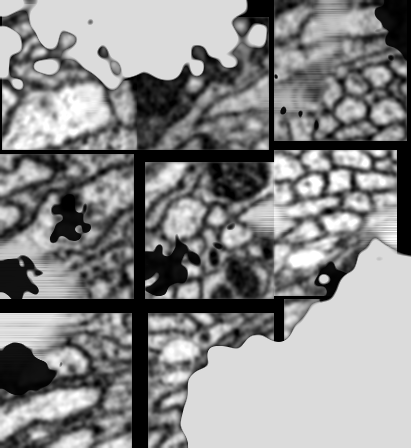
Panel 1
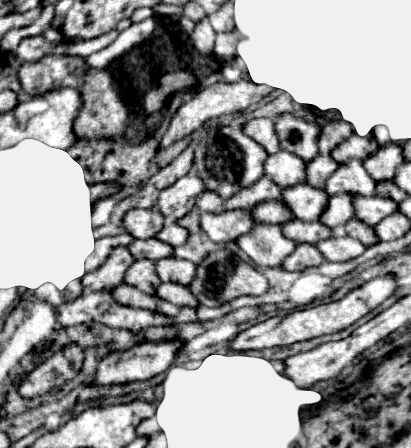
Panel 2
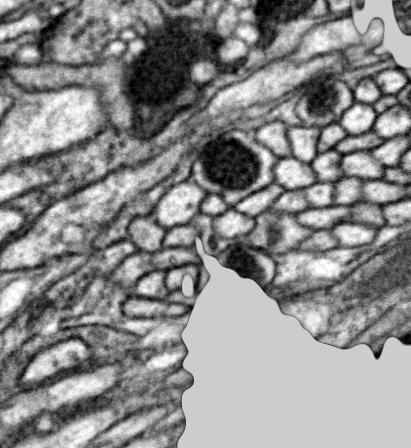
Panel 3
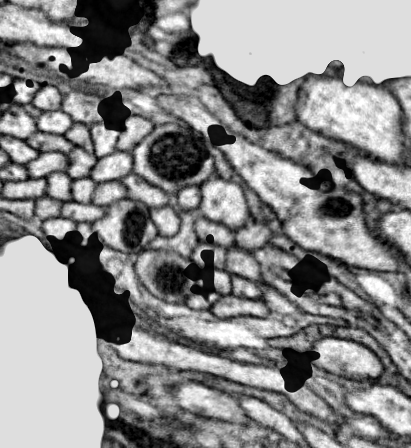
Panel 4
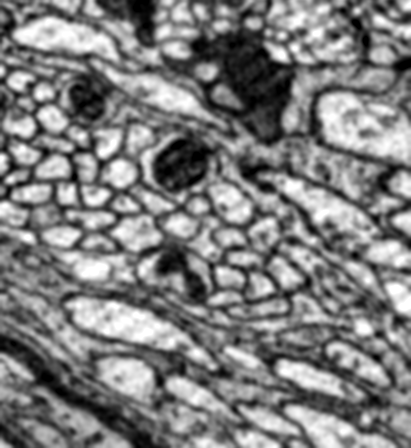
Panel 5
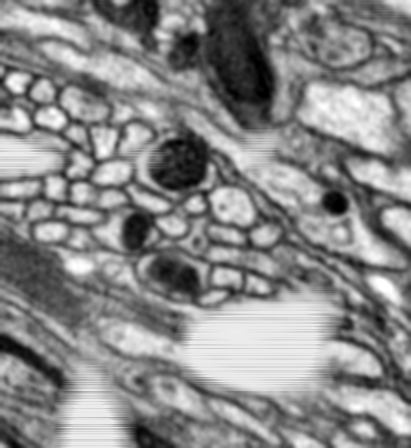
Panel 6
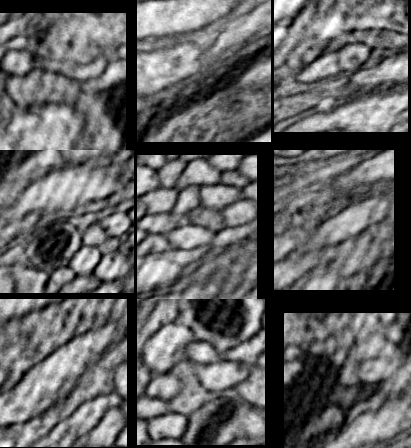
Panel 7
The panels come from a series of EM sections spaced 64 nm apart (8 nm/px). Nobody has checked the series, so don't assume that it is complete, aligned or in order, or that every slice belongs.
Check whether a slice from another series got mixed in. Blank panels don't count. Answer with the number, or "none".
none

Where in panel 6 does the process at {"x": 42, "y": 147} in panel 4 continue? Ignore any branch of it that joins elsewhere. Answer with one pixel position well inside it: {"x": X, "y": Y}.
{"x": 42, "y": 139}

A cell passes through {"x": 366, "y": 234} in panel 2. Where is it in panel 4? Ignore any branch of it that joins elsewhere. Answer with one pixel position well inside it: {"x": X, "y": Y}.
{"x": 45, "y": 207}

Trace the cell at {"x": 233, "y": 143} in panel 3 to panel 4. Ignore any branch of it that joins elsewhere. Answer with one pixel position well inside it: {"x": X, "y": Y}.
{"x": 171, "y": 156}

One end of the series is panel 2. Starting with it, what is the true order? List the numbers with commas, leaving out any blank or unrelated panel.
2, 7, 5, 3, 1, 6, 4

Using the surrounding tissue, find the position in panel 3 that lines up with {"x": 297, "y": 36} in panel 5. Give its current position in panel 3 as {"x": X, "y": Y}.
{"x": 113, "y": 36}

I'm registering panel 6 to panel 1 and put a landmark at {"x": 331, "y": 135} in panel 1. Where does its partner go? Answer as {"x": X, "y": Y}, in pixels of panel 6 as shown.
{"x": 75, "y": 146}

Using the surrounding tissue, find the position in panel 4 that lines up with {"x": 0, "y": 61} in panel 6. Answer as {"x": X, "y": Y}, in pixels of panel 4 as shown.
{"x": 6, "y": 71}

